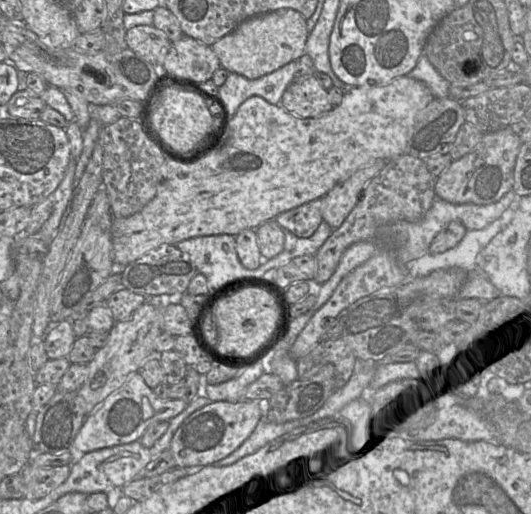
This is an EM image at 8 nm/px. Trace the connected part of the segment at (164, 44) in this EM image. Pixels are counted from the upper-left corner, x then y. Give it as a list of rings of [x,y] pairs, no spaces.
[[[137,25],[126,30],[125,42],[138,57],[160,70],[172,43],[162,30],[153,25]]]

